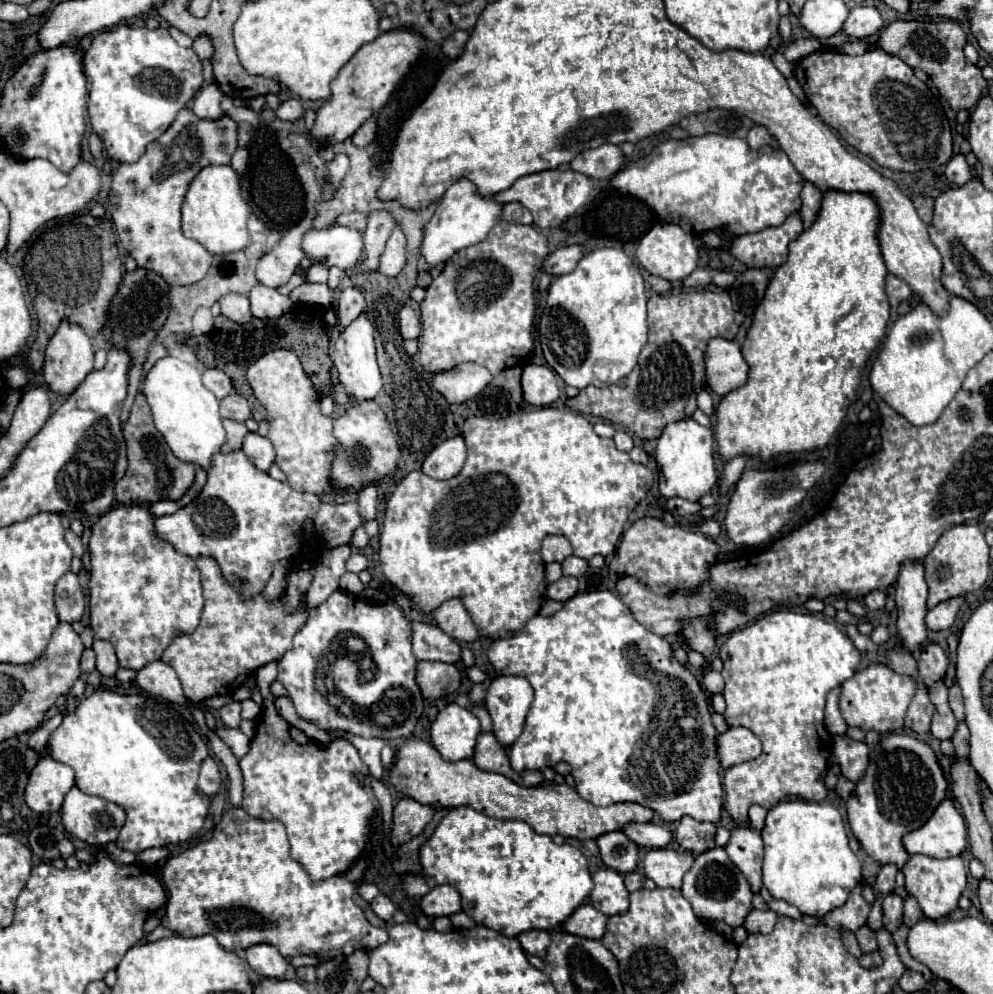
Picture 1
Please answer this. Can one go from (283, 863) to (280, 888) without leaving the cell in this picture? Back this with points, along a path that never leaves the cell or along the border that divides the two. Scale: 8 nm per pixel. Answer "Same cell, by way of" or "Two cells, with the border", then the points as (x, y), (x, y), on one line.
Same cell, by way of (281, 878)

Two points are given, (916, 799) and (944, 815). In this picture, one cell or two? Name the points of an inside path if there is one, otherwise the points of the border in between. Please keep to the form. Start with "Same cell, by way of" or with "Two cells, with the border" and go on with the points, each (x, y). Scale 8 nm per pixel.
Two cells, with the border (912, 855), (910, 852), (907, 852), (903, 838), (907, 834), (922, 828), (935, 813), (937, 806), (946, 798)

